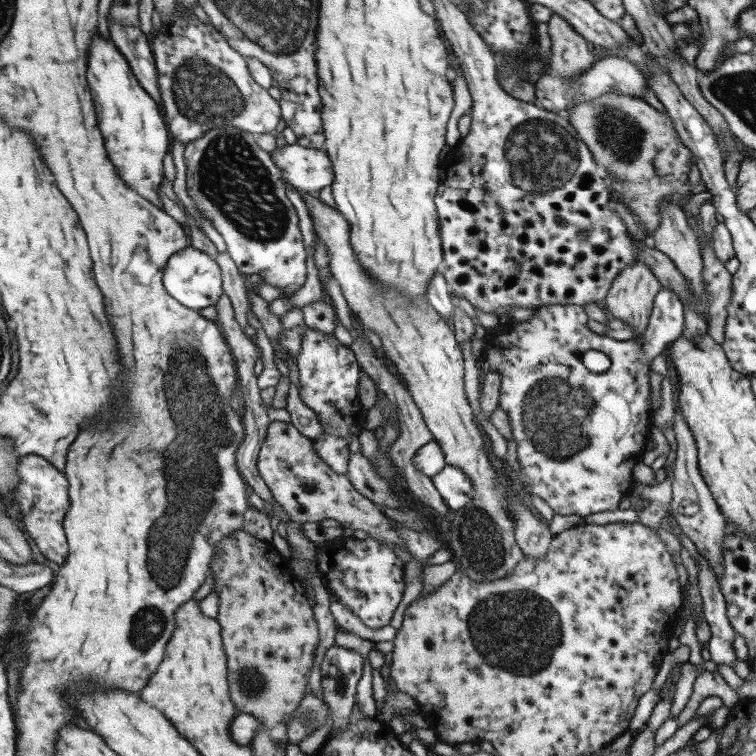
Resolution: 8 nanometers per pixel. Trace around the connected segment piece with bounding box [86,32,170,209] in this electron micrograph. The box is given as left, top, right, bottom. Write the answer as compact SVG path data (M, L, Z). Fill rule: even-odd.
M95 32L88 47L88 69L86 80L90 88L97 116L98 129L104 137L104 146L116 173L126 181L126 185L144 199L163 209L158 198L160 184L165 175L164 157L170 142L165 117L157 104L140 86L130 63L120 53L112 41Z

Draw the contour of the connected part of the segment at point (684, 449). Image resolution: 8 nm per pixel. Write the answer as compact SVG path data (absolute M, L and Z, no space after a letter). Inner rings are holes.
M674 402L674 416L672 418L673 430L678 440L678 452L674 464L673 482L672 482L672 503L671 511L675 517L676 523L681 531L694 544L698 552L702 553L712 569L715 571L717 578L723 574L722 568L722 551L724 551L724 529L726 529L726 517L720 511L718 504L714 501L712 493L704 483L698 469L697 447L690 426L686 424L686 418L682 416L678 402Z

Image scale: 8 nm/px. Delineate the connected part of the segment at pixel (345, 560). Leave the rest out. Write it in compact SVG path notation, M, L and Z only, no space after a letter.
M343 536L326 540L316 556L318 575L332 597L354 612L368 628L378 630L390 624L406 588L405 563L390 546L370 537L360 540Z

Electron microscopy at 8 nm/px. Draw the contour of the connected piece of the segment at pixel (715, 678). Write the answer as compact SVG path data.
M702 670L694 682L693 692L678 717L679 728L686 725L694 716L700 703L708 696L720 696L724 706L733 708L740 700L738 693L730 688L726 680L716 671Z

